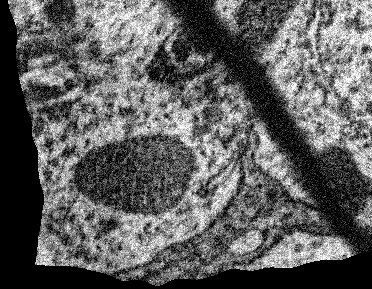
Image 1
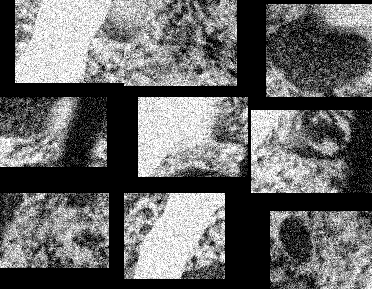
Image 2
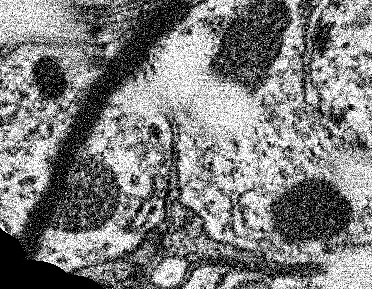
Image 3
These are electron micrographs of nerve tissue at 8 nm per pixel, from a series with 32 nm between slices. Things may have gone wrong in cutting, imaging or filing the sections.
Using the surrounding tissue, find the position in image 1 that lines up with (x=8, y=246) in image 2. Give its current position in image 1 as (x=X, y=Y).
(x=282, y=47)

